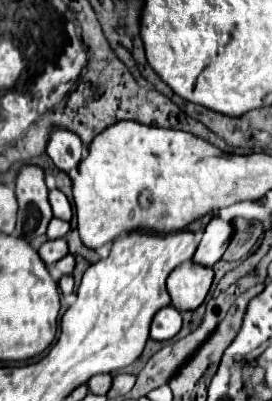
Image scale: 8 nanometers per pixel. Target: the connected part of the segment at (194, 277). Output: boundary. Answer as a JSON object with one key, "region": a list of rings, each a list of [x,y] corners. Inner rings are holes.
{"region":[[[193,261],[181,263],[171,271],[167,279],[167,291],[171,295],[171,305],[177,311],[197,309],[209,293],[213,281],[213,269],[197,265]]]}

